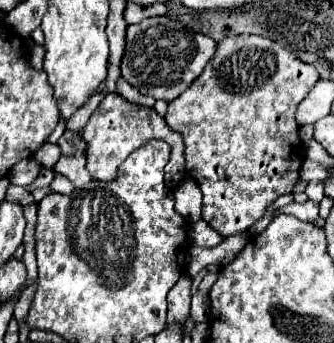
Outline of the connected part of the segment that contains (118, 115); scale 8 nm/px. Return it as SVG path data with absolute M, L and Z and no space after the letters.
M110 92L104 96L104 100L98 104L98 108L94 110L94 114L90 116L88 124L82 130L82 138L88 142L88 150L86 150L86 158L88 158L88 172L92 178L96 180L104 180L108 182L110 178L114 178L116 168L142 144L146 144L152 138L162 138L170 144L172 152L170 152L170 162L164 168L164 182L168 190L174 190L174 186L178 186L178 182L182 182L182 178L186 176L186 160L184 160L184 142L182 136L178 132L174 132L164 116L160 116L154 108L148 106L138 106L128 102L126 98L122 98L118 92Z

